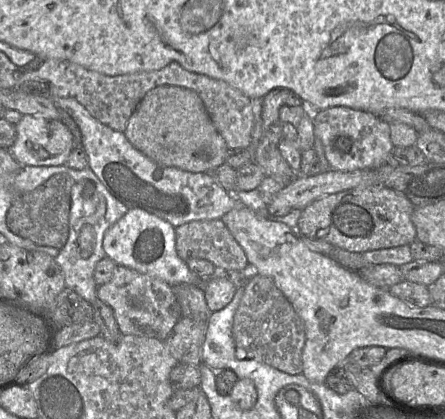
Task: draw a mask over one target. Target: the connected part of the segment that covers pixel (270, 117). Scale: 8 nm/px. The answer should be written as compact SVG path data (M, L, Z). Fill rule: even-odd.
M276 88L262 98L262 138L273 146L282 140L279 110L282 106L302 106L302 101L289 90Z

